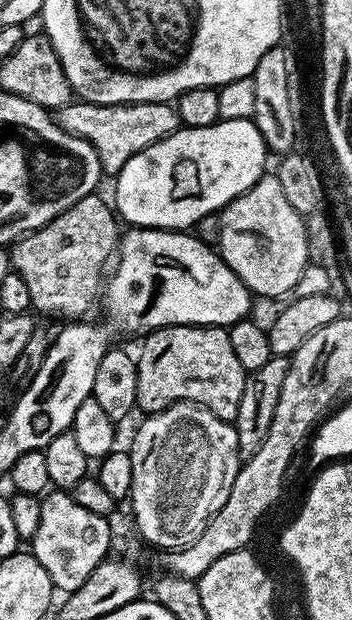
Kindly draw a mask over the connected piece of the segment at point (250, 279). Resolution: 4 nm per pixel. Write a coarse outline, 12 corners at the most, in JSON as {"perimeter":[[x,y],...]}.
{"perimeter":[[274,174],[219,213],[220,256],[257,297],[309,265],[305,217]]}

